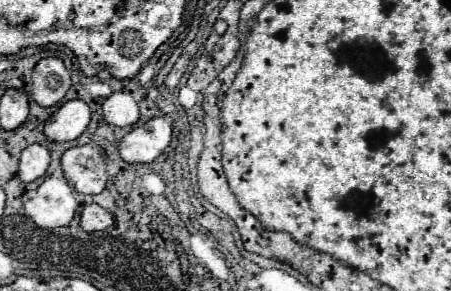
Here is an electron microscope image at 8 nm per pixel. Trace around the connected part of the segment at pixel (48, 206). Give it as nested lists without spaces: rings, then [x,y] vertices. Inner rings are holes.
[[[46,177],[44,183],[34,191],[34,195],[24,205],[26,215],[42,229],[66,227],[70,225],[78,203],[74,199],[74,189],[64,179]]]

